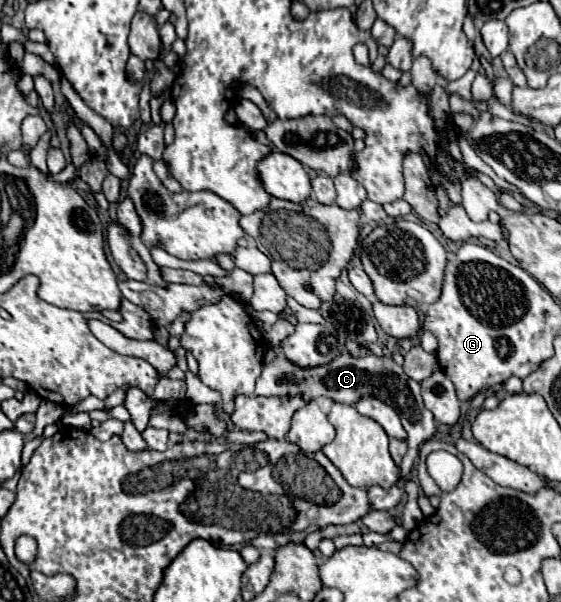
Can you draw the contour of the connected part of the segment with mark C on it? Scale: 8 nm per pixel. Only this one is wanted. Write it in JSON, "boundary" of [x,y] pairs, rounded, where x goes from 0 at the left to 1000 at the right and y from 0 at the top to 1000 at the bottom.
{"boundary":[[[608,586],[601,596],[594,596],[583,606],[565,606],[565,610],[533,610],[519,603],[512,593],[494,590],[483,603],[469,606],[469,616],[458,630],[455,656],[469,659],[529,659],[537,656],[540,663],[554,666],[565,659],[583,659],[597,669],[619,669],[629,673],[647,659],[672,659],[676,666],[690,669],[701,676],[725,716],[725,736],[729,749],[715,769],[715,796],[736,779],[740,762],[747,756],[750,736],[768,729],[775,723],[775,696],[772,686],[758,679],[750,669],[750,640],[736,630],[729,630],[718,613],[697,600],[697,593],[668,593],[668,590],[651,590],[651,593],[629,593],[626,586]]]}

